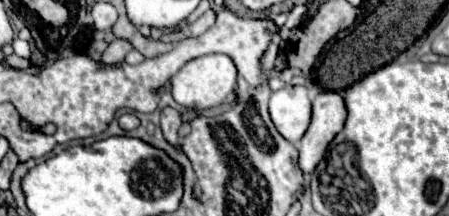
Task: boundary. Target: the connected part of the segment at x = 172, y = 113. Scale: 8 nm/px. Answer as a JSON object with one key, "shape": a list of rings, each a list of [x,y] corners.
{"shape":[[[166,107],[162,109],[162,115],[160,115],[160,127],[162,127],[162,133],[164,133],[164,139],[172,145],[178,147],[178,127],[182,125],[180,121],[180,113],[172,107]]]}

